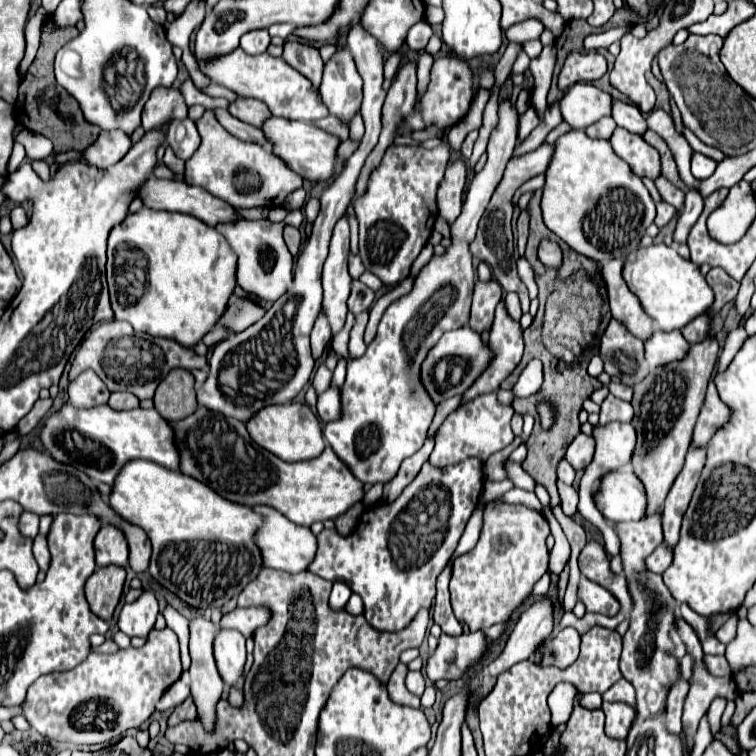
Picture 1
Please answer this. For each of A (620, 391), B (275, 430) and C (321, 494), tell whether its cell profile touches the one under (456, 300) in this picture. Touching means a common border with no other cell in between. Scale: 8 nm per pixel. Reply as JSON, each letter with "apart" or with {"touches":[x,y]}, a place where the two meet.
{"A":"apart","B":{"touches":[323,436]},"C":{"touches":[345,463]}}

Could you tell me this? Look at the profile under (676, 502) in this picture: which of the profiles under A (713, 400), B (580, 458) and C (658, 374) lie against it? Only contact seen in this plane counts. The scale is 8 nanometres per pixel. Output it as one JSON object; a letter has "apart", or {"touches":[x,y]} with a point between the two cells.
{"A":{"touches":[699,446]},"B":"apart","C":{"touches":[675,479]}}

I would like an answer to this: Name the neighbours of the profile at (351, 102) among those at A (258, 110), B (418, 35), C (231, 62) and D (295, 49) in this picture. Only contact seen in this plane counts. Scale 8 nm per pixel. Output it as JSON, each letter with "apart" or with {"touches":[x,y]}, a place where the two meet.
{"A":"apart","B":"apart","C":{"touches":[322,101]},"D":{"touches":[322,74]}}

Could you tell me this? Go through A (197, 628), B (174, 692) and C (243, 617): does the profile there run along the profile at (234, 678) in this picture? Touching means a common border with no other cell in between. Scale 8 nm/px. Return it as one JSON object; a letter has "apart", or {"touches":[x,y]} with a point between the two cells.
{"A":{"touches":[215,660]},"B":"apart","C":{"touches":[233,629]}}

